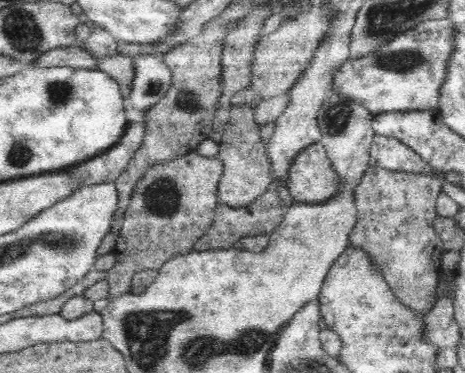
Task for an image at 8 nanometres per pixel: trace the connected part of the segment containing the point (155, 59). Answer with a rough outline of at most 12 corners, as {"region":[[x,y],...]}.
{"region":[[160,53],[137,54],[129,100],[146,112],[168,92]]}

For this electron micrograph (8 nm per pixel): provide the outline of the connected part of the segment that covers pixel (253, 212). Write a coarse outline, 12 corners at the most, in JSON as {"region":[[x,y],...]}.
{"region":[[274,187],[247,207],[216,209],[194,251],[271,235],[285,213]]}

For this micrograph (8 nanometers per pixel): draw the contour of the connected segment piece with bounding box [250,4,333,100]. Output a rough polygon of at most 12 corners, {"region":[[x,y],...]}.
{"region":[[312,6],[257,42],[251,89],[287,94],[331,29]]}

